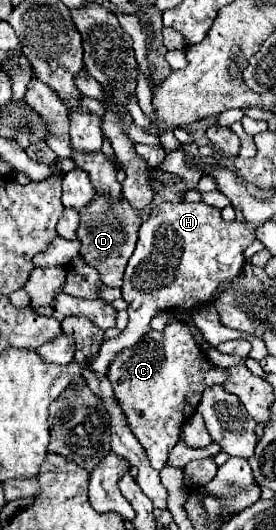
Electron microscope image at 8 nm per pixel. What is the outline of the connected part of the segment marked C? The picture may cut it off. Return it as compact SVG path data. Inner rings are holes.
M170 320L162 332L152 330L136 346L124 350L108 368L108 380L132 434L144 446L152 468L160 470L178 442L182 426L196 412L202 390L224 382L226 370L210 364L184 322Z

